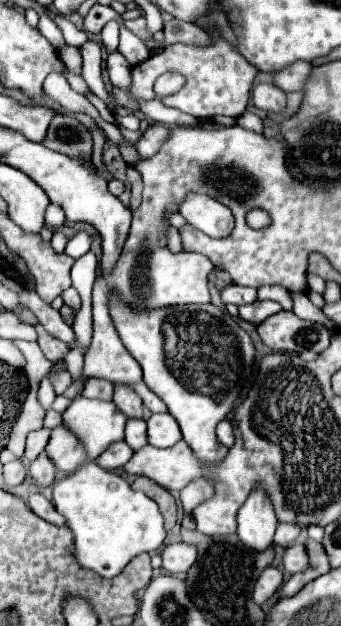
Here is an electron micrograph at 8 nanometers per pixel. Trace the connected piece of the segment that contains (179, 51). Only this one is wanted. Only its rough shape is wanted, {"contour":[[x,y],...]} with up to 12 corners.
{"contour":[[173,44],[133,66],[115,102],[133,114],[165,72],[163,104],[195,118],[245,112],[257,68],[231,44]]}

